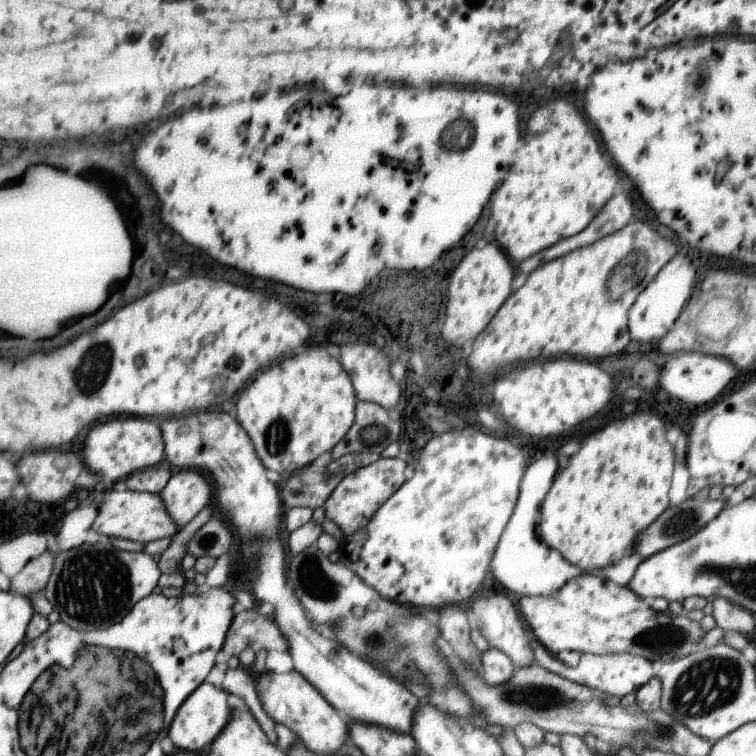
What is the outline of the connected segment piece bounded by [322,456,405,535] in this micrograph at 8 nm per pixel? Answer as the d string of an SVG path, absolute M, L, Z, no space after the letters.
M380 456L379 460L344 476L322 504L324 517L329 522L333 522L343 535L350 535L355 530L360 530L371 520L375 510L403 484L405 481L403 470L405 470L405 461L401 461L398 457Z

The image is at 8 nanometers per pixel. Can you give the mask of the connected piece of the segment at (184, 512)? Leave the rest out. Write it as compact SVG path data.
M180 470L172 476L172 480L168 482L168 485L164 488L163 493L160 494L167 506L167 512L169 516L179 524L180 528L183 528L185 524L189 524L207 504L215 500L211 496L211 486L207 483L207 480L203 478L199 470Z

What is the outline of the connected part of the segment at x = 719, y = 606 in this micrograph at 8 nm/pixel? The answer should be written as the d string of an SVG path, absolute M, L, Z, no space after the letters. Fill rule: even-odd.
M723 598L712 599L711 615L716 626L725 633L738 632L747 638L754 628L755 620L751 611Z

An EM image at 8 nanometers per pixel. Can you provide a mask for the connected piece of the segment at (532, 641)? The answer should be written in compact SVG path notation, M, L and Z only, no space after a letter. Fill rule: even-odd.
M529 636L529 648L533 652L533 660L536 665L548 670L549 672L558 674L561 678L569 680L569 682L585 685L587 688L593 689L602 697L613 697L619 700L623 696L635 693L637 688L647 685L653 678L651 672L651 664L649 659L637 656L636 654L619 653L606 654L603 656L593 656L593 654L580 654L577 666L568 667L563 662L552 658L549 651L541 646L537 639Z

